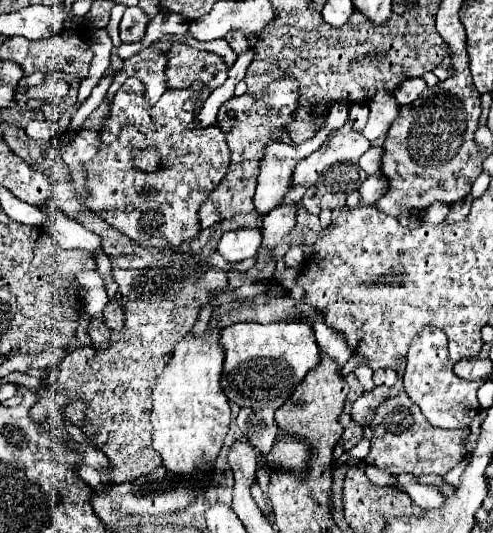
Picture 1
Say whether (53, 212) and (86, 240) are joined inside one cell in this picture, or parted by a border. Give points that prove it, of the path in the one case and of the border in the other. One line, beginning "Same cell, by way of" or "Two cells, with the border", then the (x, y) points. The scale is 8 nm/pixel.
Same cell, by way of (68, 229)

